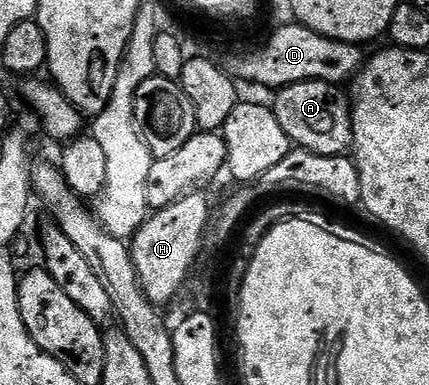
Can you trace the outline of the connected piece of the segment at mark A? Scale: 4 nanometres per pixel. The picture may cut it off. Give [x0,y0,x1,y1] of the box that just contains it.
[274,80,352,156]

